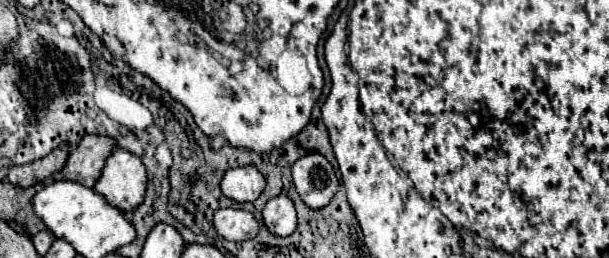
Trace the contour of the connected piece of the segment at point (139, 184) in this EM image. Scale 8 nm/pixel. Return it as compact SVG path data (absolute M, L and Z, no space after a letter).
M114 149L106 159L94 191L102 195L112 207L128 213L136 209L140 201L144 201L146 185L148 177L144 173L142 161L124 149Z

